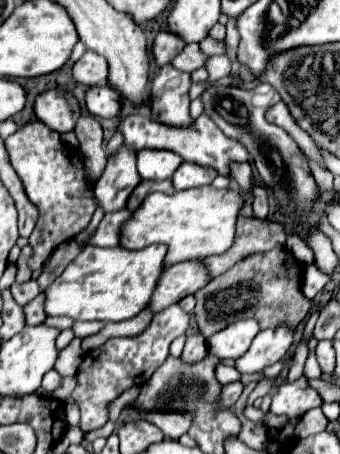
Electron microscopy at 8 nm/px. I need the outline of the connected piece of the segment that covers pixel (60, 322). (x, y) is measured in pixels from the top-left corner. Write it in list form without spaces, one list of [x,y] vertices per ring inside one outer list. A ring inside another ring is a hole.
[[[48,316],[45,320],[44,324],[50,327],[55,327],[59,330],[63,329],[71,329],[73,324],[75,323],[74,320],[67,317],[50,317]]]

